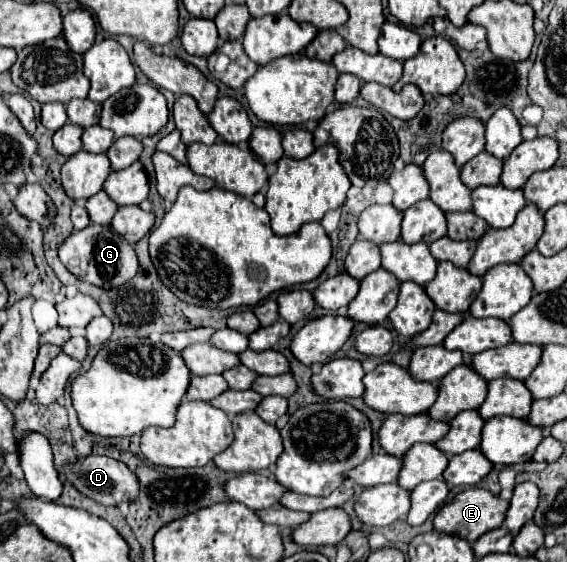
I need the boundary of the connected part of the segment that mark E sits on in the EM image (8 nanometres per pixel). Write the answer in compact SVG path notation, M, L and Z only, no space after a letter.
M469 488L461 494L457 494L449 504L445 504L441 510L437 510L435 518L433 518L433 528L437 532L447 532L447 534L457 534L461 538L465 538L467 542L475 542L479 536L483 536L485 532L499 528L505 520L505 512L509 508L507 500L501 500L497 496L493 496L489 490L483 488Z

